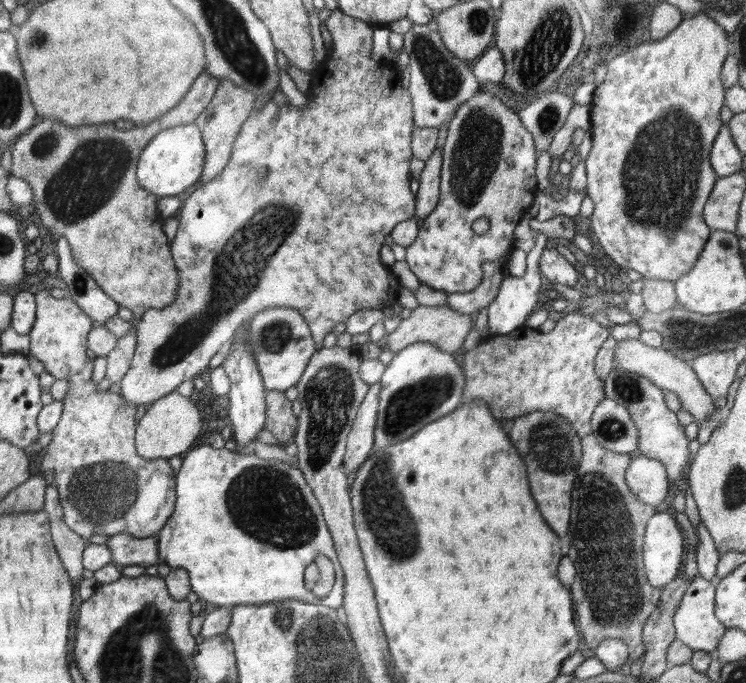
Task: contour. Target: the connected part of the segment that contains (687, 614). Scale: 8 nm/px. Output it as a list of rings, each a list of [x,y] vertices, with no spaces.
[[[700,575],[692,580],[686,593],[682,596],[680,607],[674,613],[673,624],[676,639],[680,640],[684,646],[688,646],[693,652],[702,650],[708,654],[716,653],[716,648],[722,635],[726,632],[726,627],[722,625],[714,614],[715,584],[704,580]]]

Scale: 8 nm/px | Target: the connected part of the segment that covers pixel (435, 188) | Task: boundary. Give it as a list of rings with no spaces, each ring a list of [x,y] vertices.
[[[436,149],[431,155],[430,160],[426,161],[426,167],[419,180],[418,193],[415,195],[415,216],[426,218],[438,204],[440,200],[440,166],[442,165],[442,149]]]

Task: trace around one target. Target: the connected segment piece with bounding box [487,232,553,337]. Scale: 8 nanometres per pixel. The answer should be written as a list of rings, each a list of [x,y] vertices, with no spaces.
[[[542,232],[535,236],[536,246],[527,254],[526,272],[522,277],[515,277],[513,275],[506,275],[499,286],[496,298],[487,306],[488,322],[487,330],[489,330],[488,337],[496,336],[497,334],[505,335],[517,329],[519,326],[525,325],[529,315],[535,310],[538,302],[538,292],[542,286],[540,279],[539,260],[543,251],[553,242],[548,240]]]

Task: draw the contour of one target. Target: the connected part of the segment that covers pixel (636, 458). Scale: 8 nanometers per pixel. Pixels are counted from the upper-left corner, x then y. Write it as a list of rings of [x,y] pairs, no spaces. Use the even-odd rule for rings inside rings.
[[[642,454],[632,455],[626,469],[625,481],[639,501],[653,507],[664,502],[671,486],[662,462]]]

